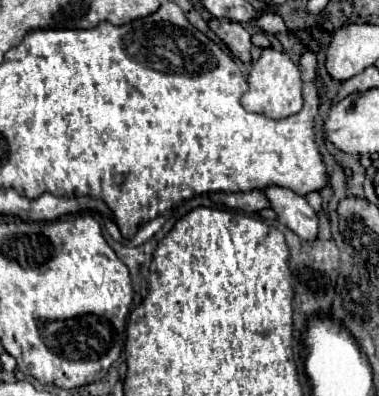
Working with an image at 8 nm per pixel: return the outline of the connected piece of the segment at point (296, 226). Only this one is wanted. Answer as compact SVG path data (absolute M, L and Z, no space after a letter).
M269 185L263 189L265 197L269 199L271 209L277 213L277 219L281 225L289 227L293 233L297 233L301 239L315 239L317 235L317 215L301 197L299 193L279 187L279 185Z

